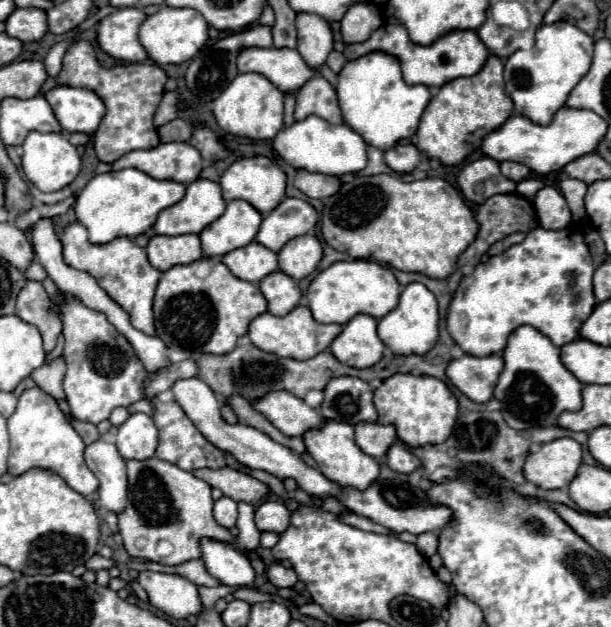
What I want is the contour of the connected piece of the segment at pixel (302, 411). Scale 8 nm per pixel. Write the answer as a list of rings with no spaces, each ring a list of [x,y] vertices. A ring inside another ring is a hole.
[[[271,392],[271,396],[255,400],[253,408],[267,416],[267,420],[285,436],[303,436],[307,430],[323,424],[323,416],[303,400],[291,396],[291,392]]]

